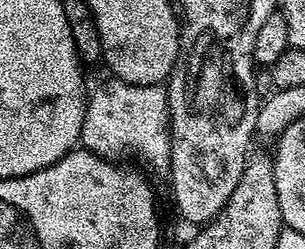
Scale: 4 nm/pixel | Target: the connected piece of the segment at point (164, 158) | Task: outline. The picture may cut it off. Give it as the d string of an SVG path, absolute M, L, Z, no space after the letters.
M108 78L87 97L81 145L105 159L120 158L126 152L136 152L152 167L164 171L171 167L172 136L167 87L161 84L138 86Z

